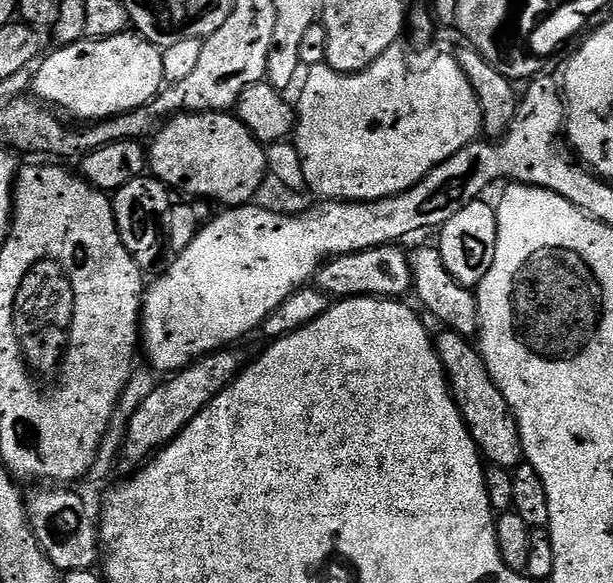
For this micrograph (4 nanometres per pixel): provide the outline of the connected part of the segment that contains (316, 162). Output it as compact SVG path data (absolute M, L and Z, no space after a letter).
M402 43L389 46L381 58L377 58L365 70L360 72L338 72L326 62L306 69L299 88L299 101L294 101L295 126L293 129L293 143L297 154L301 154L301 170L305 170L305 182L310 191L315 191L323 200L352 200L358 204L368 204L381 198L389 198L417 186L421 178L425 178L438 164L453 158L465 146L476 143L483 130L481 106L477 106L477 94L473 94L473 86L469 86L469 78L465 78L465 70L461 70L458 59L454 55L439 56L428 62L424 68L411 68L407 61L407 52Z

